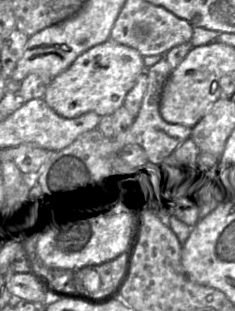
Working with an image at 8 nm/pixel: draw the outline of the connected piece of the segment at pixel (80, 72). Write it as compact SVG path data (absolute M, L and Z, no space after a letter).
M108 39L81 54L69 68L54 77L43 99L64 118L76 118L91 111L100 117L111 116L124 105L127 93L146 70L144 57L136 49Z

